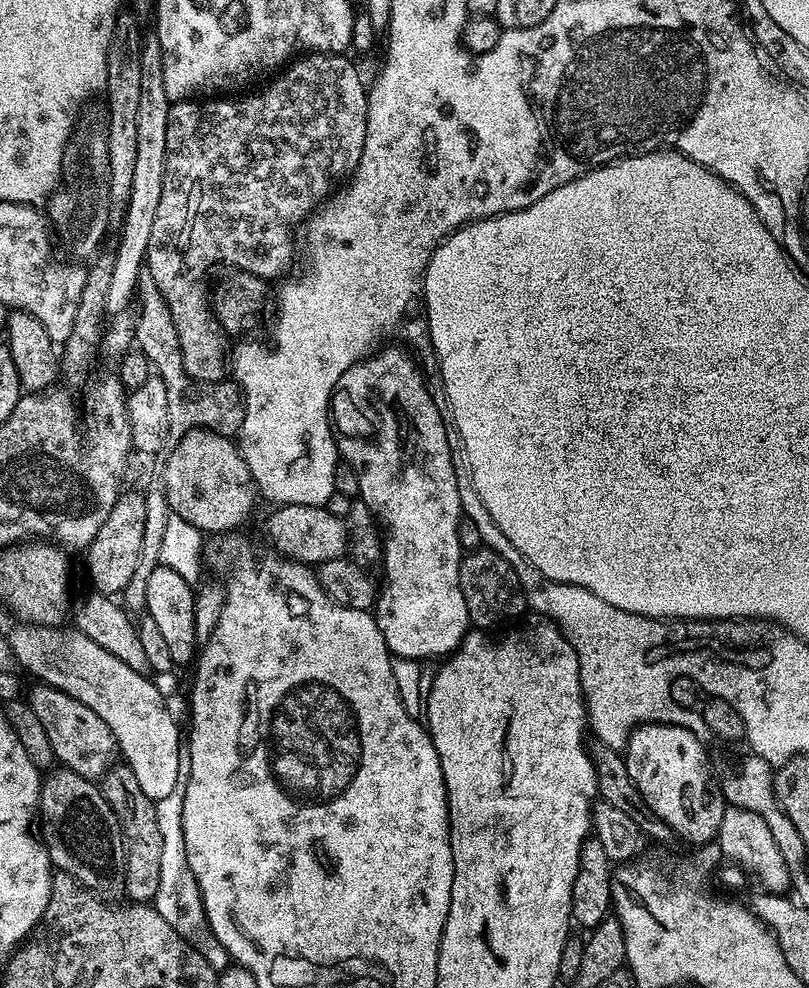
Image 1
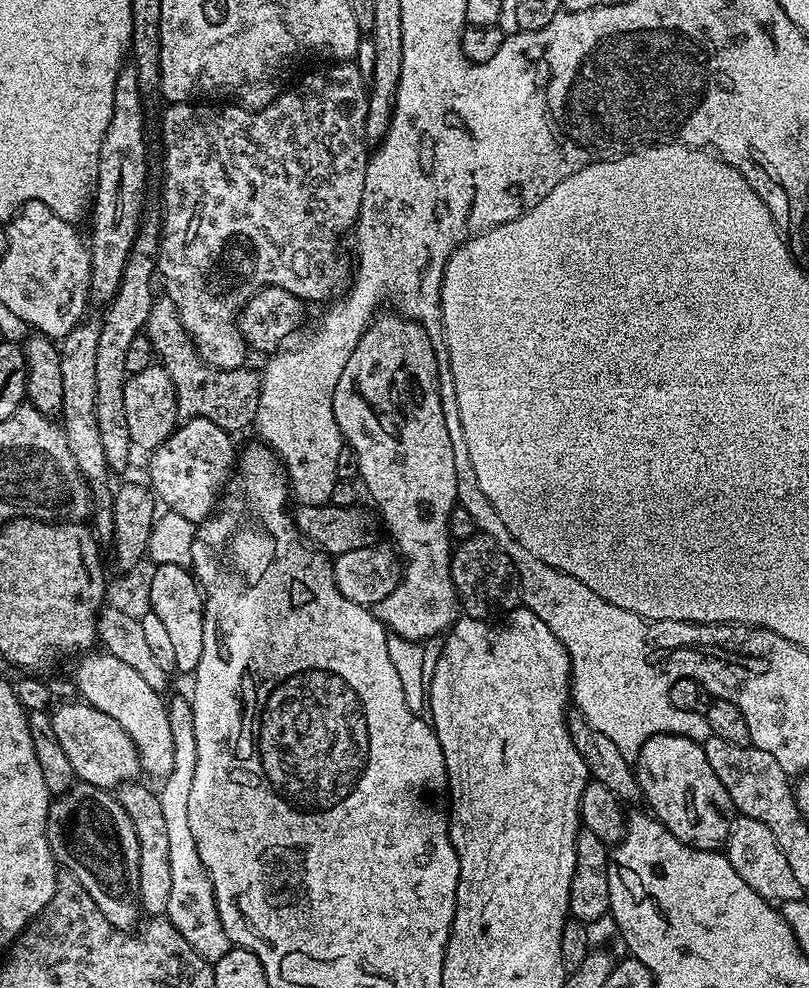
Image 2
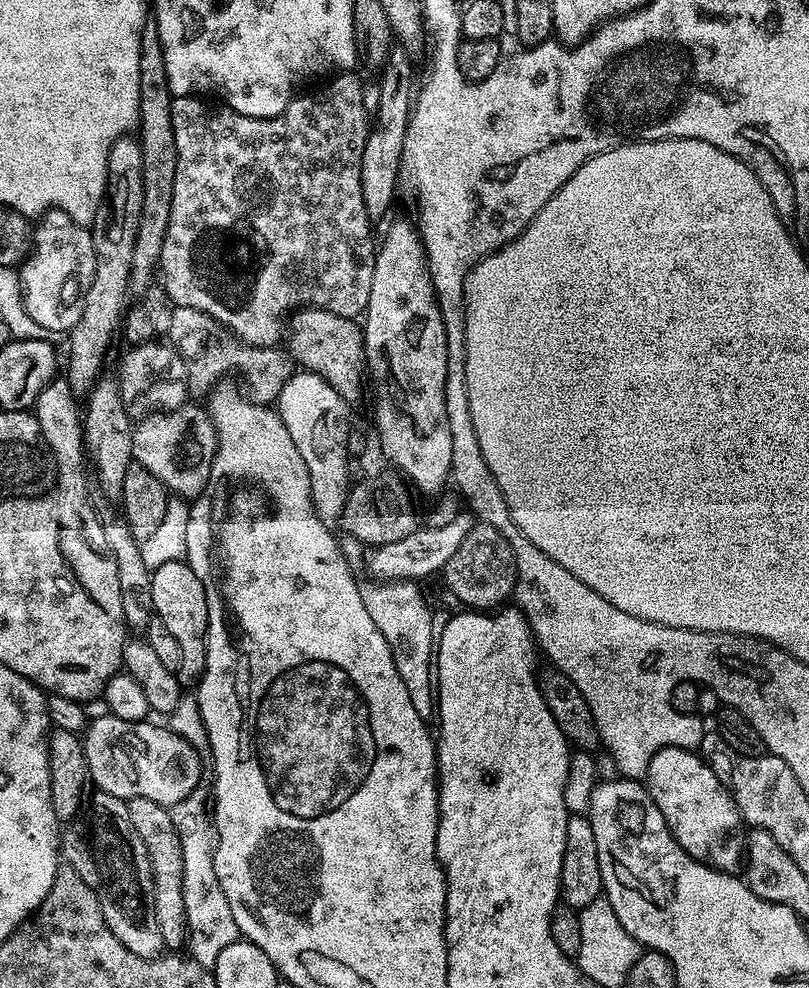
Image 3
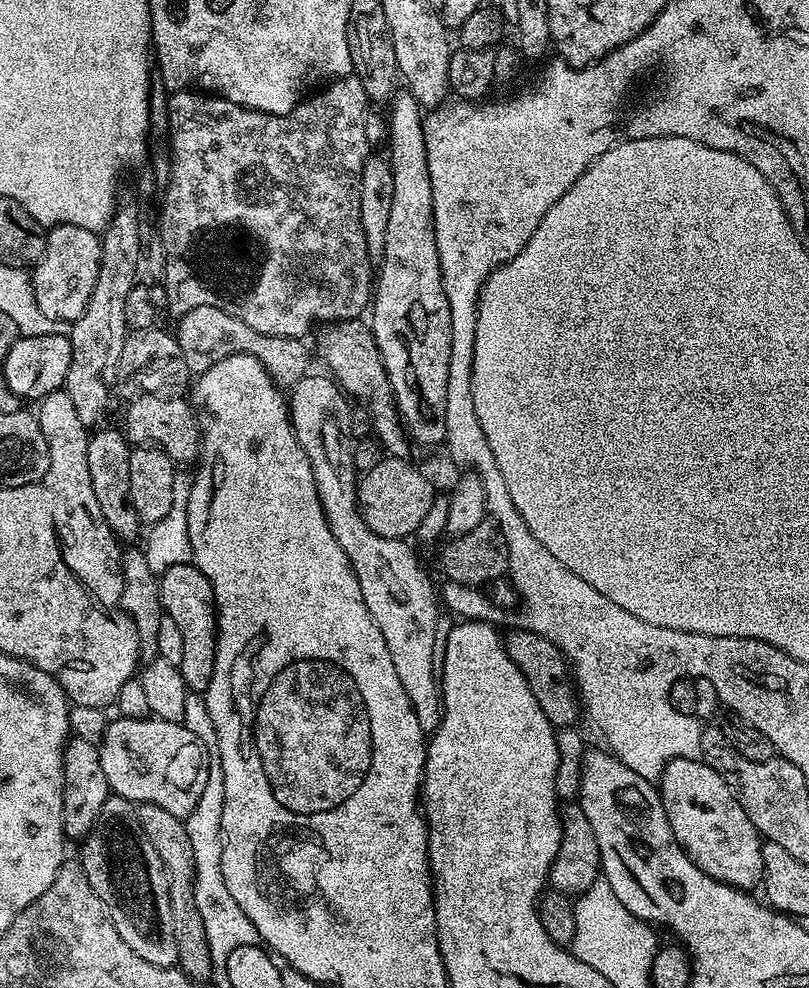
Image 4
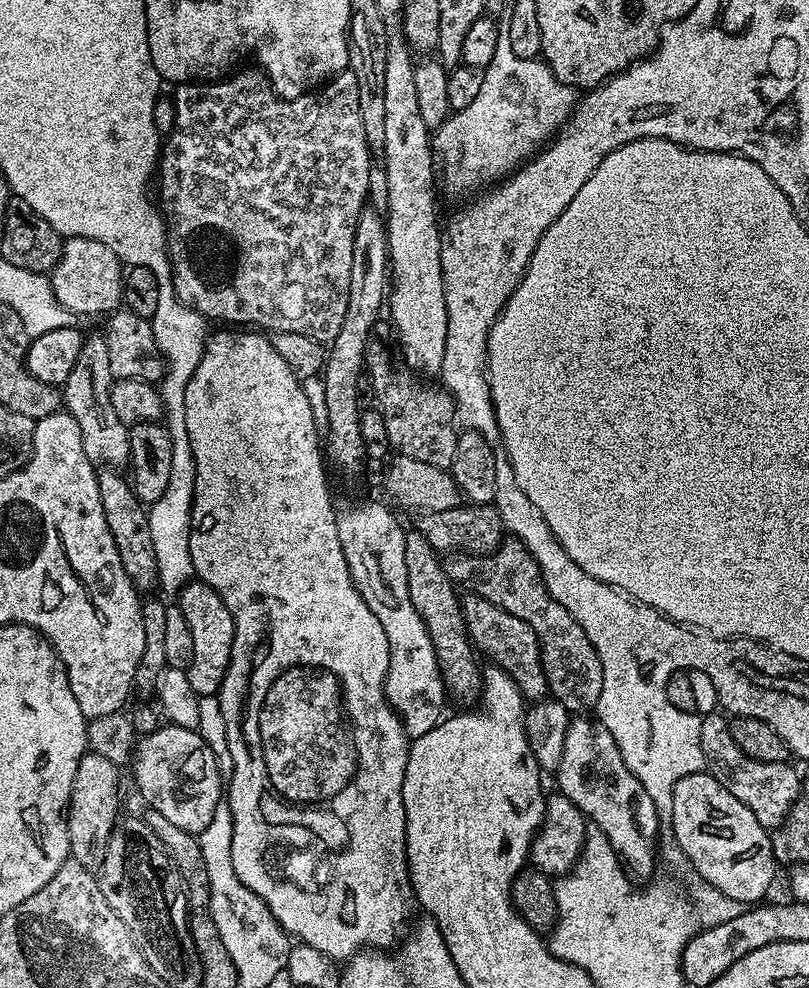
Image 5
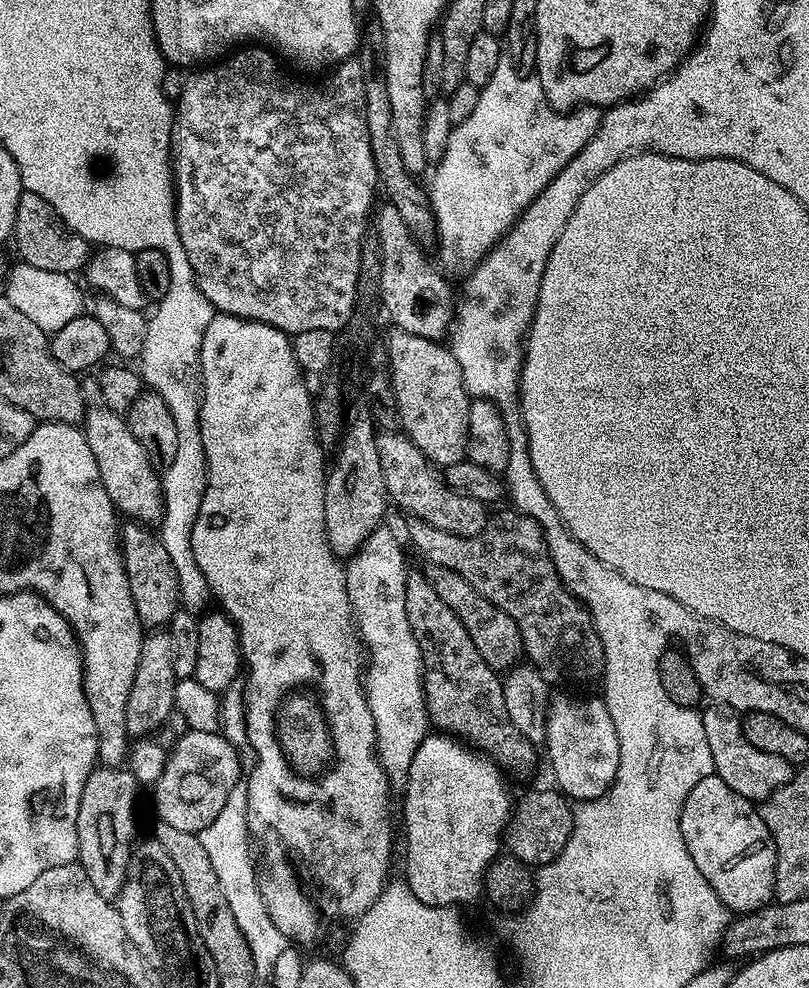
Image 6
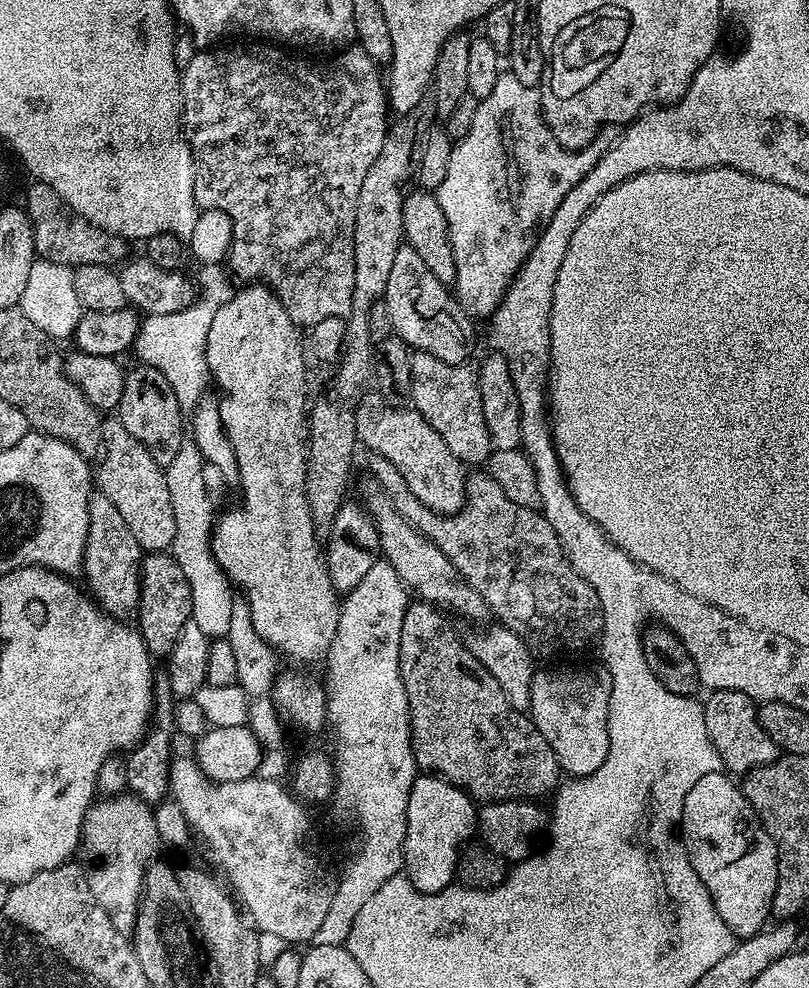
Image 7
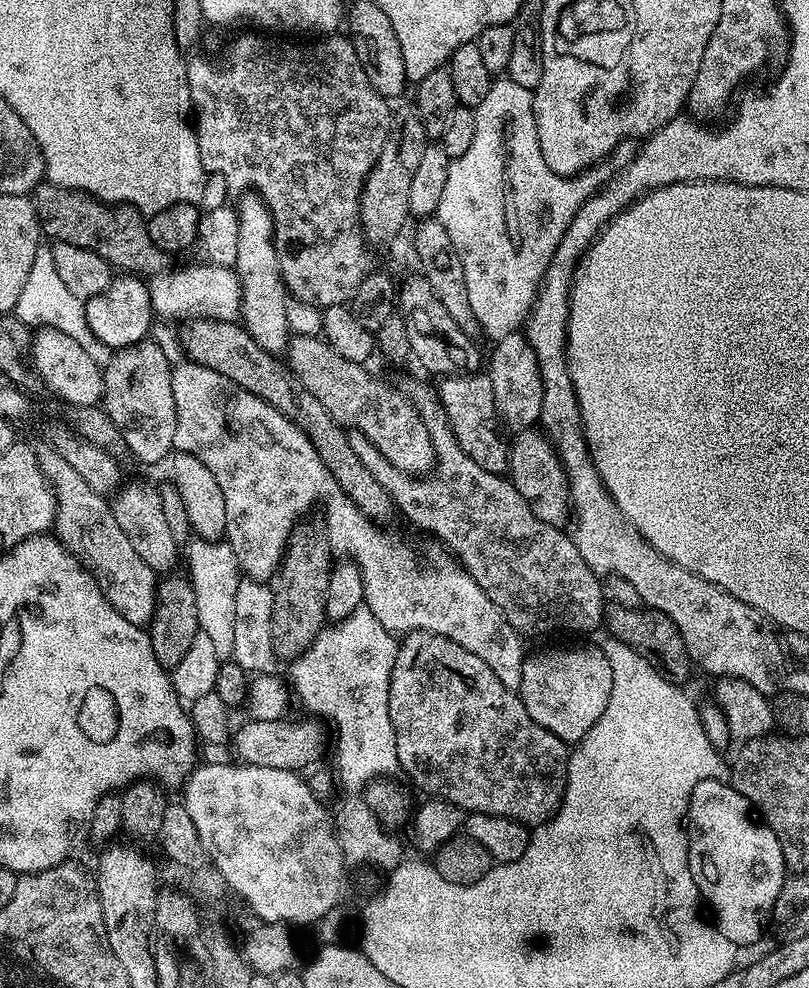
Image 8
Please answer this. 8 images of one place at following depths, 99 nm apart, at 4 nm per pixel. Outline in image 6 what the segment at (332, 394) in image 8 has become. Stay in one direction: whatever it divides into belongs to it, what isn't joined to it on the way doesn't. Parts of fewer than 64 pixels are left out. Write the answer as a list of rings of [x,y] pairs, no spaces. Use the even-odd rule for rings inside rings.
[[[381,431],[376,437],[378,454],[382,462],[382,474],[391,503],[405,508],[409,517],[426,522],[438,530],[444,530],[455,536],[476,536],[490,523],[485,501],[475,500],[467,492],[457,492],[446,486],[443,479],[436,477],[437,469],[410,442],[403,431]]]

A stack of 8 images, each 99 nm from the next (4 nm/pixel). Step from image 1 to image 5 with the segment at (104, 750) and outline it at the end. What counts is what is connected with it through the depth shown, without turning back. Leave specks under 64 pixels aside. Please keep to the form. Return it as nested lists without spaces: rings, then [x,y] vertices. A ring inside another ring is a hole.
[[[161,726],[154,732],[147,733],[140,745],[137,743],[134,748],[134,759],[132,764],[132,776],[136,779],[136,788],[140,791],[142,799],[148,803],[151,811],[162,814],[174,826],[193,834],[199,834],[210,826],[214,818],[214,810],[221,807],[222,797],[226,792],[225,777],[220,777],[220,764],[218,754],[212,748],[211,743],[200,737],[199,731],[190,728],[177,728],[175,726]]]

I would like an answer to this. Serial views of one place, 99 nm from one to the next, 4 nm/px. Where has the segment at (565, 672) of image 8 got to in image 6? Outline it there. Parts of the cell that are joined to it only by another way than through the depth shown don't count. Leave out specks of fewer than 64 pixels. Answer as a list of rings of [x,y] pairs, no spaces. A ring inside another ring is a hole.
[[[560,696],[556,700],[555,697],[546,709],[544,744],[548,748],[552,772],[556,775],[555,787],[565,797],[587,802],[613,783],[620,761],[618,730],[614,730],[614,722],[610,722],[603,699],[579,700],[576,696]]]

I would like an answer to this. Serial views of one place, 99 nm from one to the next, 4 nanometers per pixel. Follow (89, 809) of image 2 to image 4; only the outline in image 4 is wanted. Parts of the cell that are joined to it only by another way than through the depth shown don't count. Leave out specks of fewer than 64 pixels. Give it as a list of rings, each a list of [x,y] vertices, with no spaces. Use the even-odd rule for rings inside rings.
[[[109,795],[108,801],[102,806],[96,824],[79,845],[78,859],[86,870],[86,878],[90,886],[94,886],[94,894],[102,898],[108,911],[108,917],[114,922],[114,930],[138,954],[138,958],[146,958],[159,968],[173,967],[178,961],[178,942],[174,938],[174,922],[170,918],[170,890],[168,889],[168,875],[162,866],[162,858],[158,858],[158,850],[150,846],[150,838],[138,823],[138,814],[133,801],[124,796]]]

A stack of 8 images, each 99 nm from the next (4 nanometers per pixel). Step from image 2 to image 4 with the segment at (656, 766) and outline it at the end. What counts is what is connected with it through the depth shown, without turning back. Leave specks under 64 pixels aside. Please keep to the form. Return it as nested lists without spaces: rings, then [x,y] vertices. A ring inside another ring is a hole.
[[[678,758],[670,760],[658,781],[660,801],[666,810],[666,818],[670,822],[670,830],[674,830],[674,838],[682,846],[685,857],[692,861],[693,868],[732,888],[747,890],[761,883],[764,879],[762,870],[762,850],[764,844],[760,831],[746,818],[746,810],[738,802],[735,791],[724,781],[724,776],[704,763],[703,759]]]

